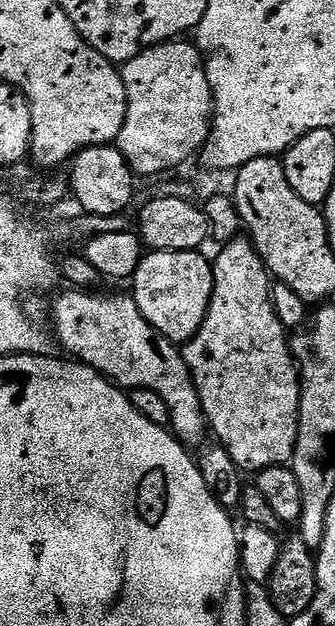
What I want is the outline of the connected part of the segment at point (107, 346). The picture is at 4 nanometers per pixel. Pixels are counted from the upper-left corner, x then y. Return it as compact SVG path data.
M74 288L68 289L66 291L68 294L63 294L55 302L55 334L54 337L57 339L59 337L59 342L68 350L66 353L70 355L72 359L78 360L85 366L91 366L98 374L102 374L111 379L116 386L120 388L126 388L128 391L136 390L137 388L149 388L153 392L157 392L157 396L161 396L161 400L165 400L165 404L169 404L169 416L171 417L170 429L174 431L180 442L184 444L192 444L199 437L202 436L203 430L208 429L207 419L203 417L203 409L201 408L201 400L199 399L199 393L195 387L195 381L193 376L189 372L189 368L185 364L183 355L181 353L180 347L176 343L168 340L163 334L159 334L156 330L149 325L145 320L145 316L141 316L141 312L137 308L134 297L130 293L127 294L95 294L99 292L88 292L87 290L77 290Z

